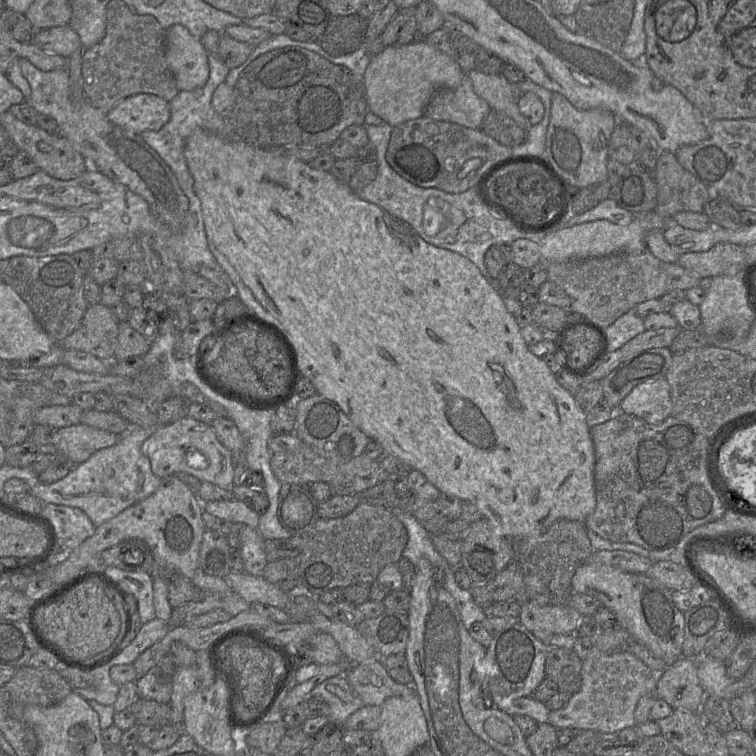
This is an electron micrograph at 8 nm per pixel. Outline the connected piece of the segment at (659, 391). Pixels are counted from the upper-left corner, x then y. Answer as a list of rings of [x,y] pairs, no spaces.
[[[659,378],[635,386],[621,401],[616,412],[638,417],[649,424],[660,424],[672,413],[667,379]]]

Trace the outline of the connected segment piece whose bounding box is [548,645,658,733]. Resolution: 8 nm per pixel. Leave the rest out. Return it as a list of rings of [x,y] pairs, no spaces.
[[[595,645],[581,662],[580,690],[571,695],[566,707],[550,711],[548,723],[557,730],[576,728],[597,733],[612,733],[635,727],[637,703],[643,696],[655,695],[658,674],[626,650],[604,653]]]

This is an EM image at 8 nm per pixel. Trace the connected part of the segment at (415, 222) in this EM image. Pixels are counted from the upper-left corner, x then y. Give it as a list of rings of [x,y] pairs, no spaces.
[[[364,124],[369,143],[377,153],[378,171],[376,178],[360,191],[354,191],[364,201],[378,205],[392,216],[406,222],[426,242],[459,253],[473,262],[491,286],[501,294],[498,279],[493,279],[486,268],[484,256],[493,245],[512,244],[517,239],[529,239],[539,243],[546,233],[533,234],[524,231],[504,214],[493,211],[486,203],[480,186],[472,187],[462,193],[448,193],[437,188],[424,188],[401,177],[386,160],[393,127]]]

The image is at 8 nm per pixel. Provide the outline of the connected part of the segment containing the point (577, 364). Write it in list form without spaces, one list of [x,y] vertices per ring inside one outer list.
[[[578,326],[566,334],[563,345],[569,364],[576,372],[584,375],[602,353],[604,341],[596,331]]]

